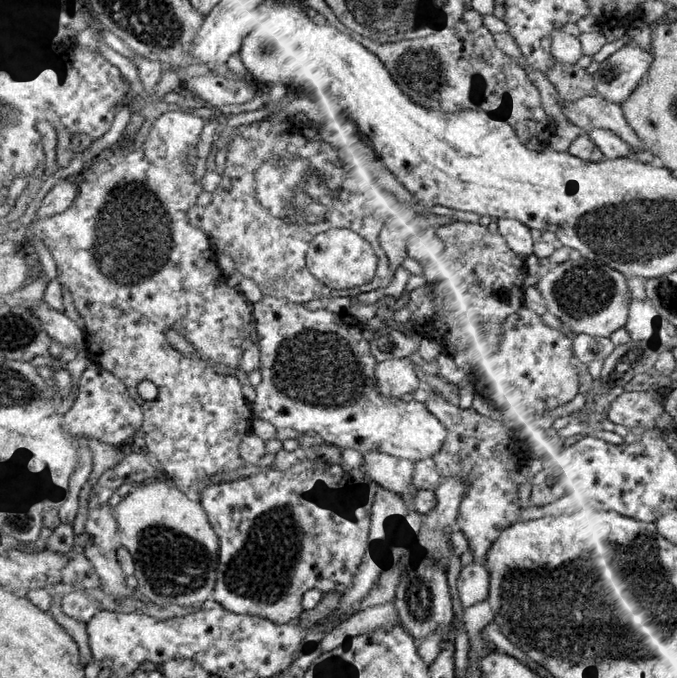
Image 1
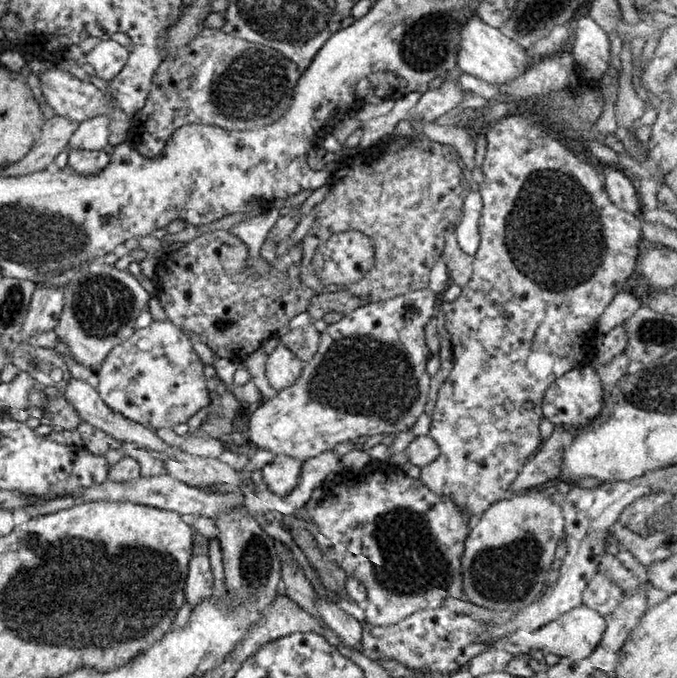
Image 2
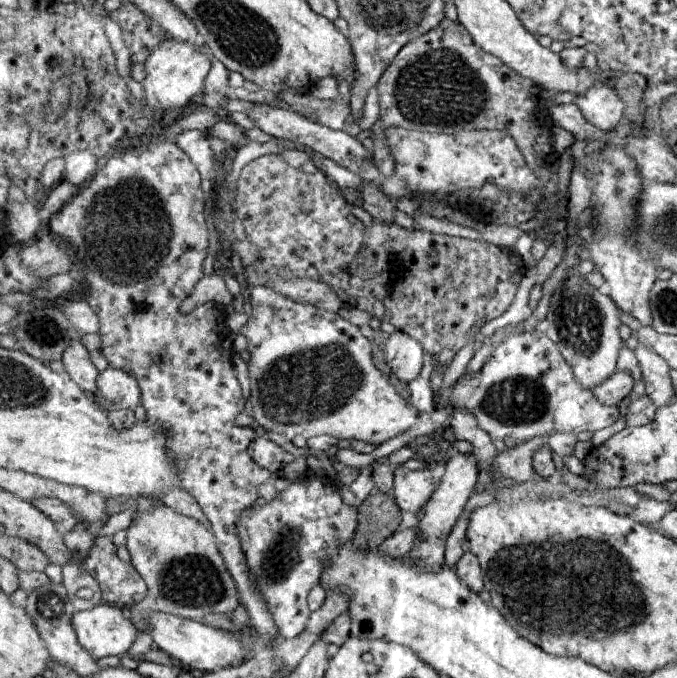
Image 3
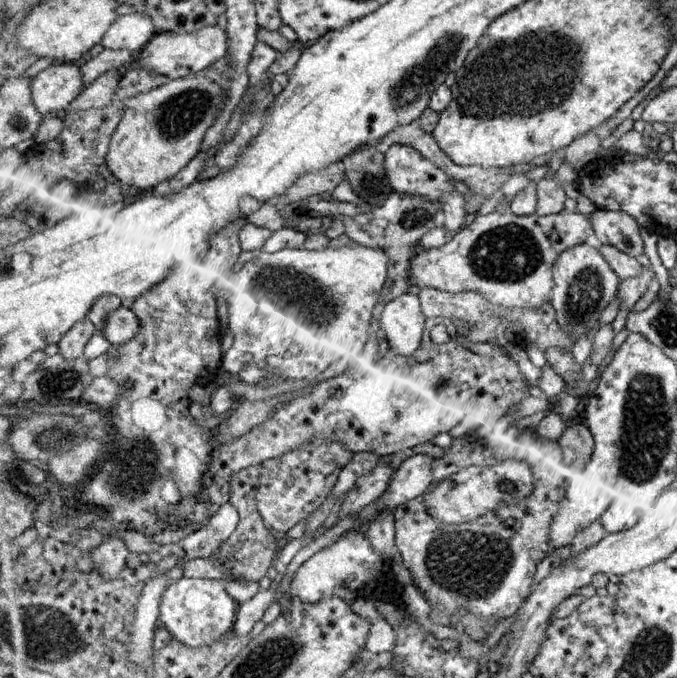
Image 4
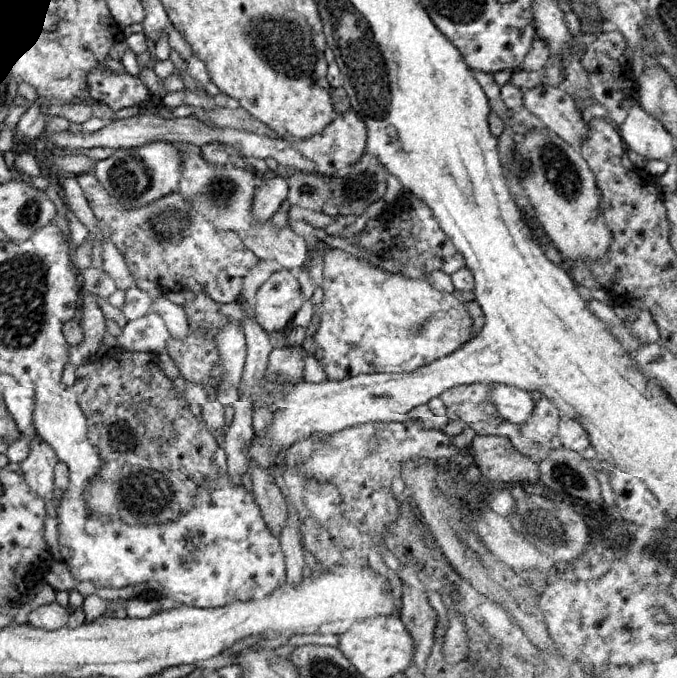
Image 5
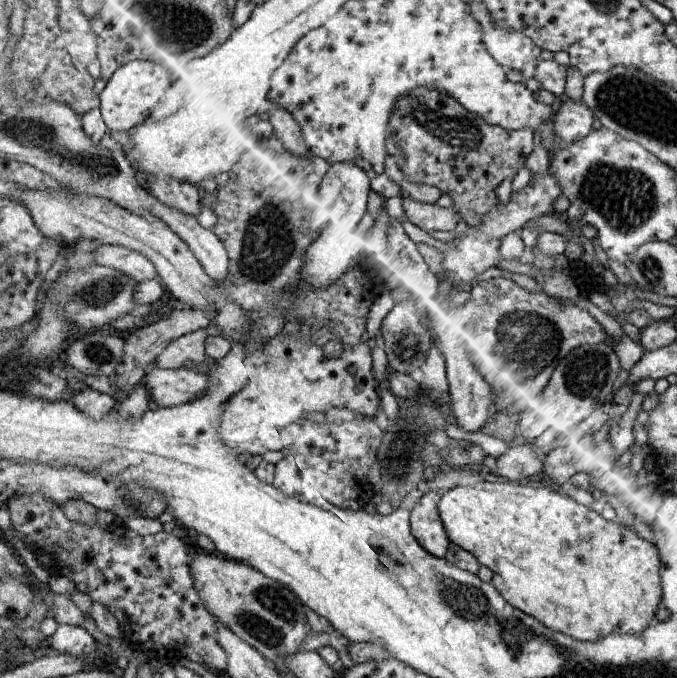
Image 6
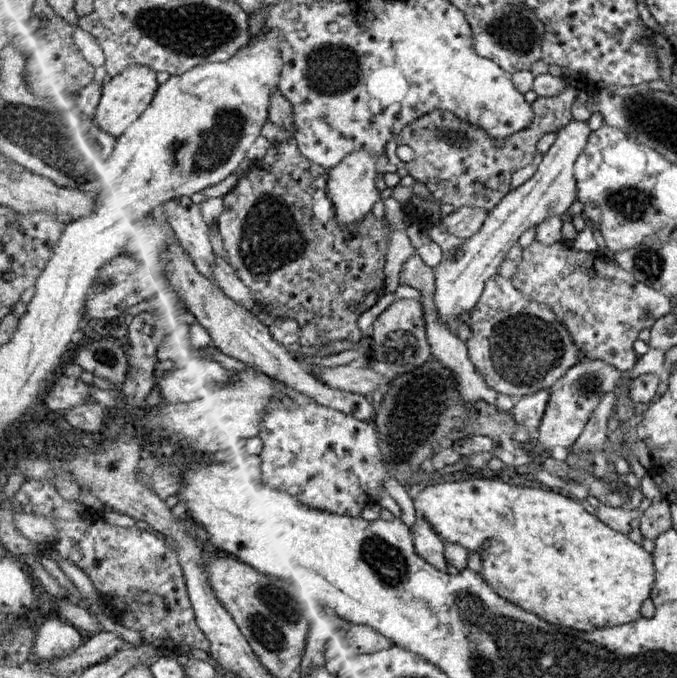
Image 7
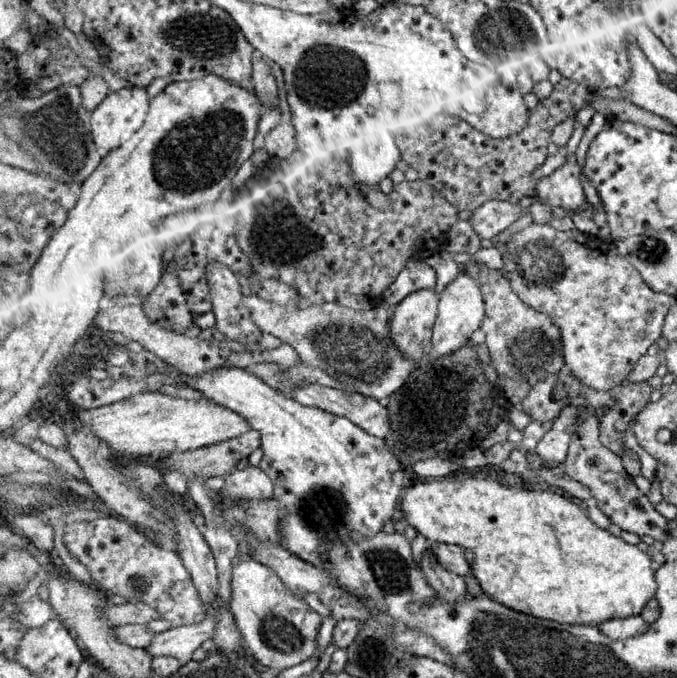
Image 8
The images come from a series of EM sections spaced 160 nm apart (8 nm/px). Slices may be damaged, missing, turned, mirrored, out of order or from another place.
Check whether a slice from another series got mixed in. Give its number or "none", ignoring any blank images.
none

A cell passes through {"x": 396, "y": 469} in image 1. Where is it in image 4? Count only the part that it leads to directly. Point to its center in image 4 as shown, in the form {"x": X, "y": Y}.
{"x": 407, "y": 171}

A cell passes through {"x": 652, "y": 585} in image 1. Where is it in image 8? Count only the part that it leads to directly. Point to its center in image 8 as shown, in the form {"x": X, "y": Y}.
{"x": 533, "y": 550}

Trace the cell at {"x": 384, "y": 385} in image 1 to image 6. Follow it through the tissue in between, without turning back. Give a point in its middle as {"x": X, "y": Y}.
{"x": 407, "y": 344}

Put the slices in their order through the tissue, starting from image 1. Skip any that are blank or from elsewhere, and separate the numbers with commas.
1, 2, 3, 4, 5, 6, 7, 8

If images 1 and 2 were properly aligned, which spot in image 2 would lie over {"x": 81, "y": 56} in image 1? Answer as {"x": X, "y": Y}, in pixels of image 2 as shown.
{"x": 604, "y": 54}

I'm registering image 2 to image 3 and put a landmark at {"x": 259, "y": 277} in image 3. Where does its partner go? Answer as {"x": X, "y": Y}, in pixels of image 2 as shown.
{"x": 423, "y": 279}

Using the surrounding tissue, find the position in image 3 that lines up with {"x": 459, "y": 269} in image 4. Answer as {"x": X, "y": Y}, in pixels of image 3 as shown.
{"x": 465, "y": 393}

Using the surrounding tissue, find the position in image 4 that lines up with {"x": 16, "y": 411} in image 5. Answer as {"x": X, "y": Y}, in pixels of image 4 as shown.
{"x": 610, "y": 530}

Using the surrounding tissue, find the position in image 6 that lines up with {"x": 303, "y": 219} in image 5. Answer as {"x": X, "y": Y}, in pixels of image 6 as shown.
{"x": 424, "y": 423}

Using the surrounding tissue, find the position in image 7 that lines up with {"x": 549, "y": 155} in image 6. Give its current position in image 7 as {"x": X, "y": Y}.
{"x": 554, "y": 160}

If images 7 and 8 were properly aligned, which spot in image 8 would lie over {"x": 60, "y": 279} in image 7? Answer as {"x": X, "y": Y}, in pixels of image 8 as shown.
{"x": 54, "y": 279}

